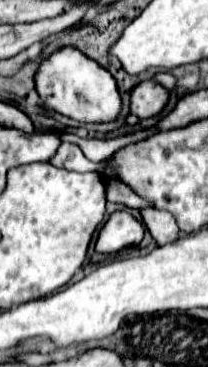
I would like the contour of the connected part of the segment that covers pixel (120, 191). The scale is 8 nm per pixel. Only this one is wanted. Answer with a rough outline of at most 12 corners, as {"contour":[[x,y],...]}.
{"contour":[[107,179],[107,199],[111,203],[137,209],[153,207],[137,197],[129,185]]}

